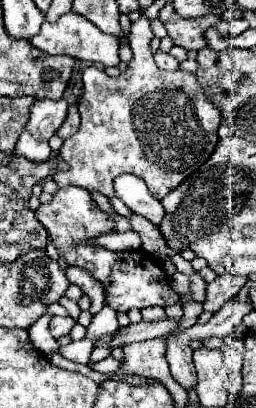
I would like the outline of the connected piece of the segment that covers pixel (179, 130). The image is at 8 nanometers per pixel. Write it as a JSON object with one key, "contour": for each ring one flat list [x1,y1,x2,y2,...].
{"contour":[[146,16,132,22,128,38,134,58,128,70,118,78,110,78,94,66,84,70,84,94,80,100,82,124,60,148,70,168,64,172,58,170,52,176,60,188,78,186,112,198,114,178,120,174,134,174,148,184,156,200,162,200,214,152,220,128,218,108,206,100,194,74,184,70,166,72,156,66,148,34,152,34,152,28]]}

